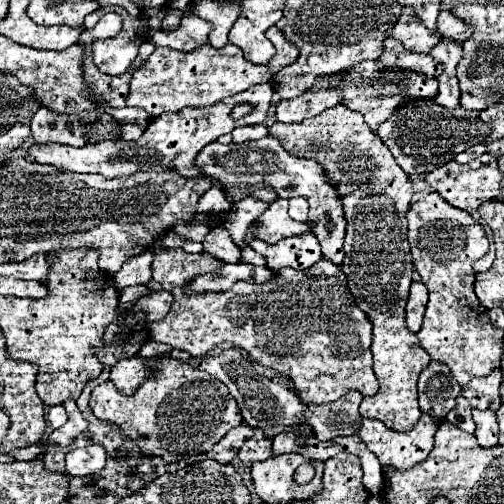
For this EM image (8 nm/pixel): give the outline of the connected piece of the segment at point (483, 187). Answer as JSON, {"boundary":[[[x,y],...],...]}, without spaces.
{"boundary":[[[484,153],[482,157],[466,163],[466,165],[460,165],[456,161],[448,161],[446,165],[442,167],[436,167],[434,171],[430,171],[426,175],[426,183],[436,191],[440,193],[442,197],[446,197],[446,201],[458,209],[464,209],[473,215],[476,215],[478,211],[478,205],[482,205],[484,201],[494,201],[498,199],[498,189],[500,189],[500,179],[502,179],[502,173],[498,169],[498,159],[494,155],[488,155]]]}

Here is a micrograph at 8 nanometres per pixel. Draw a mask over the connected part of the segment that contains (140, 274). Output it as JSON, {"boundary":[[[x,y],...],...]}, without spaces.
{"boundary":[[[142,251],[138,257],[132,257],[130,263],[124,263],[118,273],[114,273],[114,283],[118,289],[136,285],[136,283],[148,283],[152,279],[152,251]]]}

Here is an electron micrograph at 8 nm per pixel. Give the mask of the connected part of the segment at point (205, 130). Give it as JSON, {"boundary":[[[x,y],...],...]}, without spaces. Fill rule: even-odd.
{"boundary":[[[262,83],[254,85],[238,95],[226,97],[224,101],[218,101],[216,105],[210,107],[186,107],[178,113],[162,113],[160,117],[152,119],[150,125],[144,129],[142,137],[138,141],[124,141],[124,139],[106,139],[98,141],[86,147],[70,147],[62,143],[34,143],[30,145],[28,153],[38,161],[46,165],[60,167],[64,171],[76,171],[76,173],[98,173],[108,179],[112,177],[122,177],[122,175],[132,175],[138,171],[178,171],[184,177],[196,177],[202,171],[194,165],[194,157],[202,147],[208,143],[216,141],[222,133],[230,133],[234,127],[240,125],[260,124],[270,109],[270,99],[272,99],[272,85]],[[236,105],[250,105],[254,111],[250,111],[246,117],[239,121],[232,119],[230,113]]]}

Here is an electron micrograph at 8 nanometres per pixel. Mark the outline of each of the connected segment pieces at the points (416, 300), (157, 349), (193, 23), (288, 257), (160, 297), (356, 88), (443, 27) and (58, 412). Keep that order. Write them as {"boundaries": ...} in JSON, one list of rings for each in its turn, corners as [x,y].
{"boundaries":[[[[414,281],[412,287],[410,287],[408,303],[406,303],[406,323],[408,323],[408,329],[412,333],[420,331],[420,325],[422,325],[422,319],[424,319],[426,301],[428,301],[426,285],[420,283],[420,281]]],[[[148,341],[140,351],[138,351],[138,357],[142,359],[150,359],[150,357],[158,357],[162,353],[170,353],[170,345],[162,345],[162,343],[154,343],[154,341]]],[[[186,13],[182,19],[182,25],[176,31],[156,31],[150,37],[150,43],[156,47],[170,47],[170,49],[182,49],[182,51],[194,51],[194,47],[202,47],[208,43],[210,25],[208,21],[202,21],[194,13]]],[[[312,231],[296,237],[286,237],[274,245],[261,239],[254,239],[249,245],[266,257],[266,265],[272,271],[278,271],[282,267],[292,267],[296,271],[302,271],[308,269],[308,265],[322,259],[320,243]]],[[[148,293],[146,297],[142,297],[136,303],[136,309],[146,313],[148,323],[154,323],[154,321],[160,321],[168,315],[170,305],[172,305],[170,293]]],[[[364,61],[360,65],[352,65],[346,71],[338,71],[336,75],[330,77],[320,77],[314,81],[312,89],[330,89],[330,85],[342,83],[344,95],[342,95],[342,105],[350,107],[352,111],[360,111],[368,123],[368,127],[376,133],[376,127],[386,121],[398,107],[406,105],[408,101],[418,101],[418,99],[434,99],[438,95],[438,81],[436,77],[426,77],[422,73],[410,73],[402,69],[382,69],[374,61]]],[[[440,11],[438,15],[438,31],[442,37],[452,37],[458,41],[466,41],[472,35],[472,25],[462,21],[460,17],[454,17],[450,11]]],[[[58,405],[58,407],[50,407],[50,411],[48,411],[48,421],[50,421],[50,425],[52,425],[52,429],[58,429],[58,427],[62,427],[64,423],[66,423],[66,411],[64,411],[64,407],[62,405]]]]}

